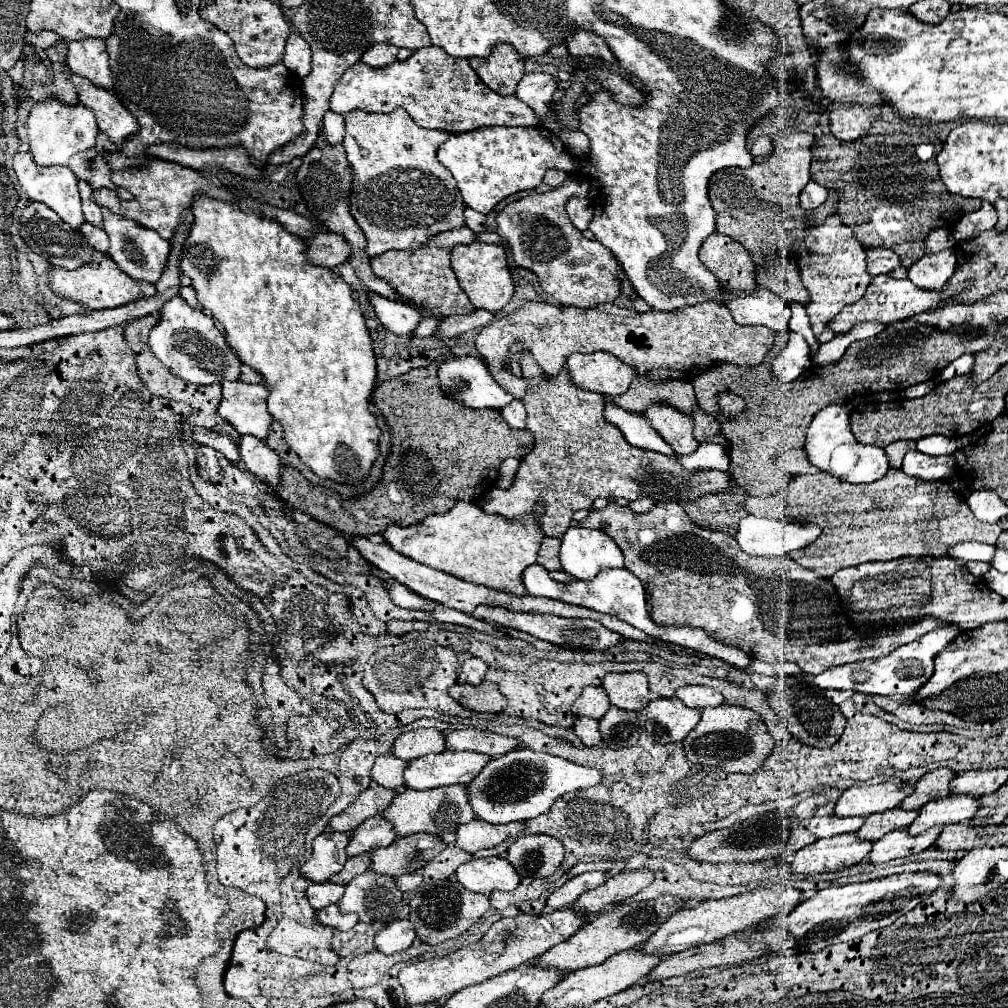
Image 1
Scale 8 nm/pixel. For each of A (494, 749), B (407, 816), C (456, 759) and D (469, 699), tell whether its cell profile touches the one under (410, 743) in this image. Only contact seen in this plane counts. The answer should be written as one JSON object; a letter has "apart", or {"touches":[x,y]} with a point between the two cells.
{"A":{"touches":[444,740]},"B":"apart","C":{"touches":[425,755]},"D":"apart"}

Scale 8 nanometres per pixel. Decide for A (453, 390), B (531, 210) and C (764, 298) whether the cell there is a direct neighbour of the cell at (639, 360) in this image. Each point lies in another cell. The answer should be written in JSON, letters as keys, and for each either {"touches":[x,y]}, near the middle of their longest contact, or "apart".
{"A":{"touches":[496,381]},"B":{"touches":[585,308]},"C":{"touches":[747,325]}}

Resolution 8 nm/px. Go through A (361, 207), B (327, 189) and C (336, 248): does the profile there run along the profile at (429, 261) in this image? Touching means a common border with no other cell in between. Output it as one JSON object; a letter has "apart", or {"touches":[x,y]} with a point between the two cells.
{"A":{"touches":[418,245]},"B":{"touches":[385,281]},"C":"apart"}

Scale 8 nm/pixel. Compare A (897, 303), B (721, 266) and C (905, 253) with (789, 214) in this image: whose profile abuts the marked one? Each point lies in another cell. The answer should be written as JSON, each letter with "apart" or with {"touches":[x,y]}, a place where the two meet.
{"A":{"touches":[850,303]},"B":{"touches":[736,240]},"C":{"touches":[851,231]}}

